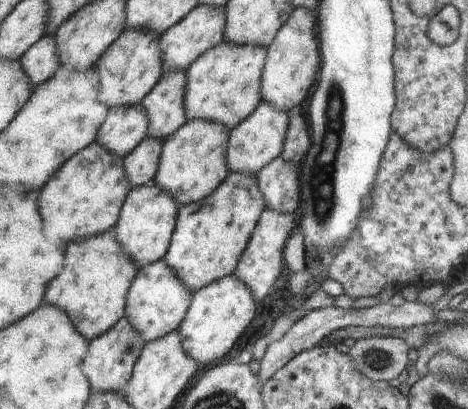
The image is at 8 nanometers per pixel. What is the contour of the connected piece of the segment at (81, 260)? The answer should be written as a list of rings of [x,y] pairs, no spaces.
[[[112,230],[67,244],[65,262],[66,272],[48,284],[46,302],[68,313],[78,333],[90,342],[105,335],[125,317],[129,289],[140,273],[140,265],[121,248]]]

